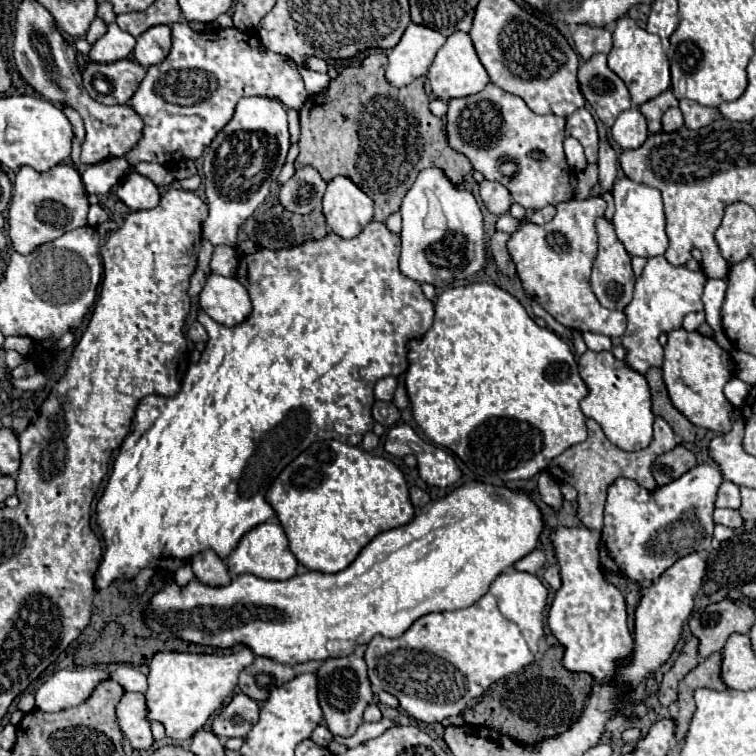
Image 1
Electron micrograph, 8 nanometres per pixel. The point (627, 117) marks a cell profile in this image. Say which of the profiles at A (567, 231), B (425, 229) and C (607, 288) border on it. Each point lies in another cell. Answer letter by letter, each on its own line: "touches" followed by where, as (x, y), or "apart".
A: apart
B: apart
C: apart

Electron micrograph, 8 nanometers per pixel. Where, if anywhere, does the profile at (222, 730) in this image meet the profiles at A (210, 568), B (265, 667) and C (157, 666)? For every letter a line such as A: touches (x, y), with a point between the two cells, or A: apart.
A: apart
B: touches (251, 698)
C: touches (224, 704)

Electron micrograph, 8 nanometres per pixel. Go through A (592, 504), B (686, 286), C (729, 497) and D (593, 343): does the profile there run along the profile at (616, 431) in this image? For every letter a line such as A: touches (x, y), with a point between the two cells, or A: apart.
A: touches (618, 446)
B: touches (633, 369)
C: apart
D: touches (598, 351)

